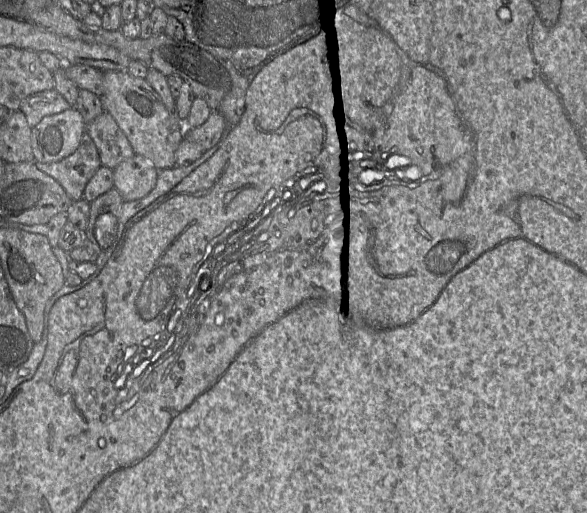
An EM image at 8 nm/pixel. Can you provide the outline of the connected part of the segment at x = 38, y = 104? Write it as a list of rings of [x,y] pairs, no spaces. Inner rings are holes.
[[[55,89],[34,93],[24,99],[20,111],[26,116],[31,128],[35,127],[45,116],[69,110],[72,106]]]

